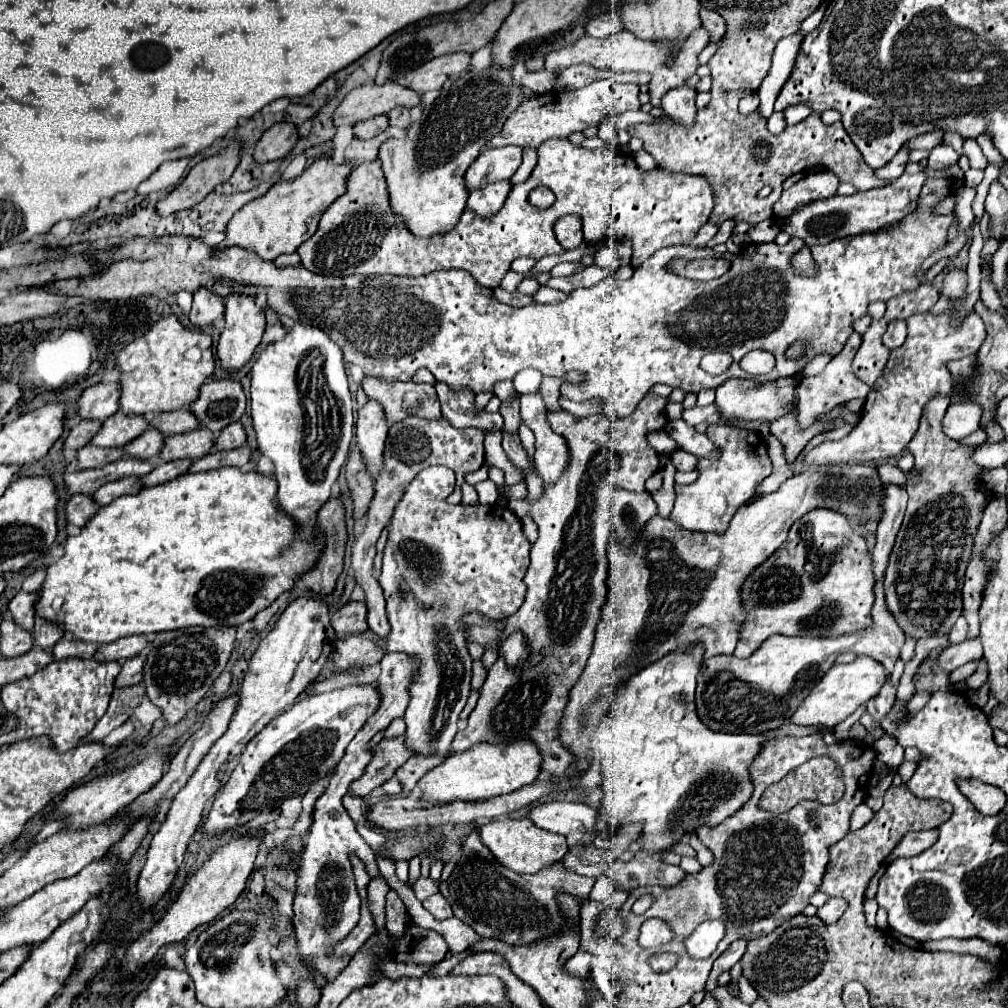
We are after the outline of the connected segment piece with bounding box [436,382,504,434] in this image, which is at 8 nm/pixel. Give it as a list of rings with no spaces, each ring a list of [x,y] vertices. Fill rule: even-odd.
[[[444,382],[436,384],[438,400],[442,404],[442,416],[450,420],[454,428],[478,428],[484,434],[502,430],[502,416],[490,414],[486,410],[476,410],[474,406],[474,394],[466,388],[462,390],[450,390]]]

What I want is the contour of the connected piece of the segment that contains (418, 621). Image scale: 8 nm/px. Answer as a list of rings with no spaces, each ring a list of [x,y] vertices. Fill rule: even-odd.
[[[430,466],[426,470],[422,470],[406,488],[404,498],[400,500],[400,504],[396,506],[392,520],[388,524],[388,544],[384,548],[384,564],[382,564],[382,592],[386,598],[386,614],[392,626],[390,636],[386,638],[386,646],[382,648],[384,652],[402,652],[408,658],[416,658],[418,660],[418,668],[414,672],[414,680],[410,684],[410,704],[406,708],[404,720],[406,720],[406,744],[416,750],[418,754],[424,756],[444,756],[450,750],[450,744],[454,740],[454,734],[458,732],[458,716],[466,706],[468,694],[470,694],[470,678],[472,678],[472,656],[468,652],[468,642],[466,642],[466,634],[462,634],[462,626],[458,626],[458,618],[462,618],[462,614],[470,614],[474,610],[486,614],[486,618],[494,618],[496,622],[502,618],[508,618],[508,614],[514,614],[518,610],[518,606],[522,606],[524,602],[524,594],[526,594],[526,584],[524,584],[524,574],[530,566],[530,542],[522,532],[522,522],[516,518],[514,512],[510,512],[508,508],[502,508],[498,504],[492,506],[482,506],[482,504],[446,504],[446,498],[450,496],[454,490],[456,478],[455,474],[450,468],[446,466]]]

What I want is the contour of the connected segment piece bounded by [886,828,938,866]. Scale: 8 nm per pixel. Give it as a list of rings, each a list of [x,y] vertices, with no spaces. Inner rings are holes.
[[[920,830],[920,832],[908,832],[902,836],[902,840],[896,844],[896,848],[892,850],[892,854],[886,858],[886,866],[890,862],[894,862],[896,858],[904,858],[904,856],[918,856],[922,854],[926,848],[930,848],[938,838],[938,830]]]

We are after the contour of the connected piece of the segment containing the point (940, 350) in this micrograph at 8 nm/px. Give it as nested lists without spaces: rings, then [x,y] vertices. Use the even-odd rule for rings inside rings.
[[[954,310],[932,316],[928,312],[910,316],[908,322],[908,338],[906,342],[892,350],[890,360],[884,368],[884,374],[876,380],[870,394],[866,396],[862,418],[852,428],[852,432],[838,442],[822,442],[810,452],[804,454],[804,464],[868,464],[876,460],[886,460],[902,450],[906,450],[908,442],[918,430],[918,420],[922,416],[924,406],[934,394],[950,394],[950,372],[946,368],[948,360],[958,360],[964,356],[972,356],[980,350],[986,328],[982,318],[972,312],[966,316],[962,326],[954,328],[950,324],[950,316]]]

